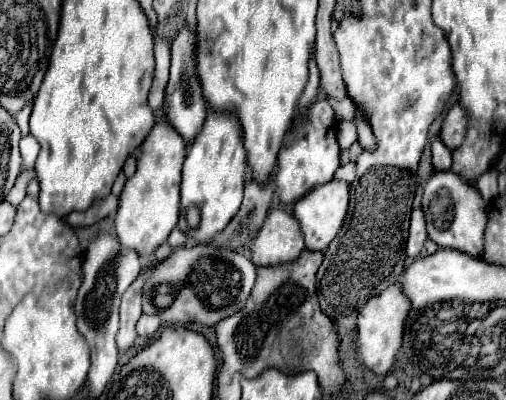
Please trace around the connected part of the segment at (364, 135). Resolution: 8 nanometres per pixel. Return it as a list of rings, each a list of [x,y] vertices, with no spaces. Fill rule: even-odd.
[[[360,123],[358,125],[358,141],[360,141],[360,145],[364,149],[374,149],[376,147],[374,145],[374,133],[372,133],[372,129],[370,129],[368,123]]]

